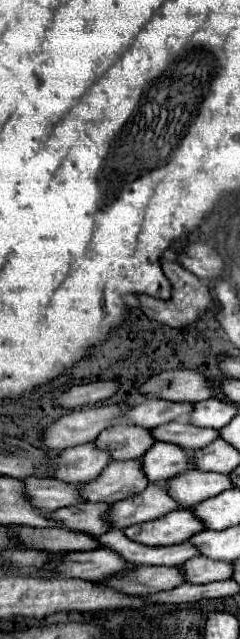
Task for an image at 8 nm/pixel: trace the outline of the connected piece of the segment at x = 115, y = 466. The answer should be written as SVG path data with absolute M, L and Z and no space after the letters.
M140 459L130 461L112 461L102 477L84 485L82 493L88 501L106 501L116 503L136 493L142 493L148 487L148 477L142 471Z

